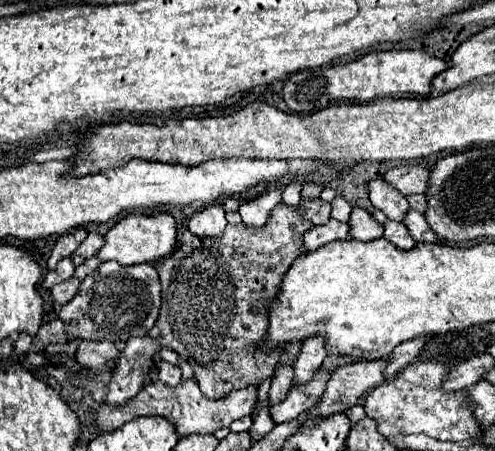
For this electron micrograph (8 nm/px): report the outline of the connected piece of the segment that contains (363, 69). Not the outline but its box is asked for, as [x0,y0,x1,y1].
[283,50,447,114]

